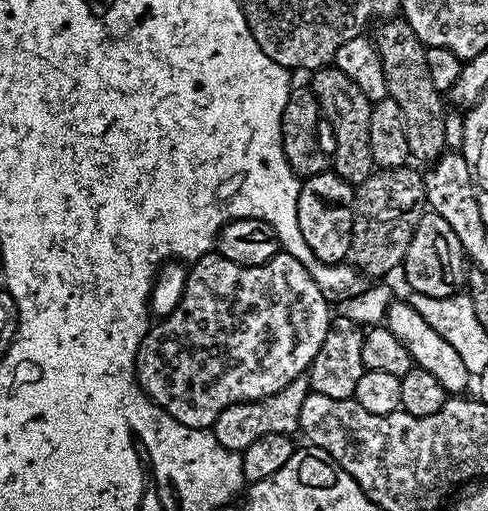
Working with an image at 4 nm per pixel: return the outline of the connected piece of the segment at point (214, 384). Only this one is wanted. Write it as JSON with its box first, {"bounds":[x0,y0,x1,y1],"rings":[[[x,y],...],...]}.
{"bounds":[134,250,332,429],"rings":[[[211,250],[189,265],[184,294],[180,298],[176,310],[172,310],[172,314],[159,319],[150,327],[140,342],[138,360],[134,363],[134,369],[138,371],[138,385],[146,391],[149,400],[156,402],[156,406],[160,406],[168,414],[172,414],[172,418],[176,418],[176,422],[193,428],[209,429],[216,422],[219,414],[228,406],[239,404],[245,400],[263,400],[266,396],[275,396],[280,390],[284,390],[284,386],[288,386],[288,382],[292,382],[309,369],[320,346],[324,346],[324,334],[328,334],[330,329],[332,311],[330,312],[330,308],[326,304],[329,304],[328,297],[322,293],[320,286],[316,286],[310,272],[297,258],[289,256],[287,252],[279,251],[278,255],[260,266],[240,266],[236,262],[218,255],[217,251]]]}

